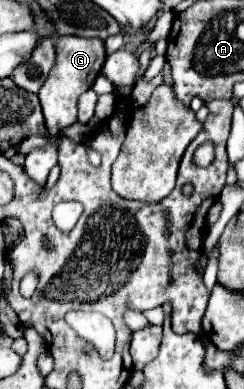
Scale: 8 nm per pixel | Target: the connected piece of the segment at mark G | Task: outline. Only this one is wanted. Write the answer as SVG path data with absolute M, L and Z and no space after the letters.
M66 35L55 39L56 63L40 89L38 97L44 111L46 129L52 137L56 137L64 127L76 123L76 101L78 97L88 91L102 71L102 65L106 61L106 49L104 41L94 38L84 38L75 35Z

